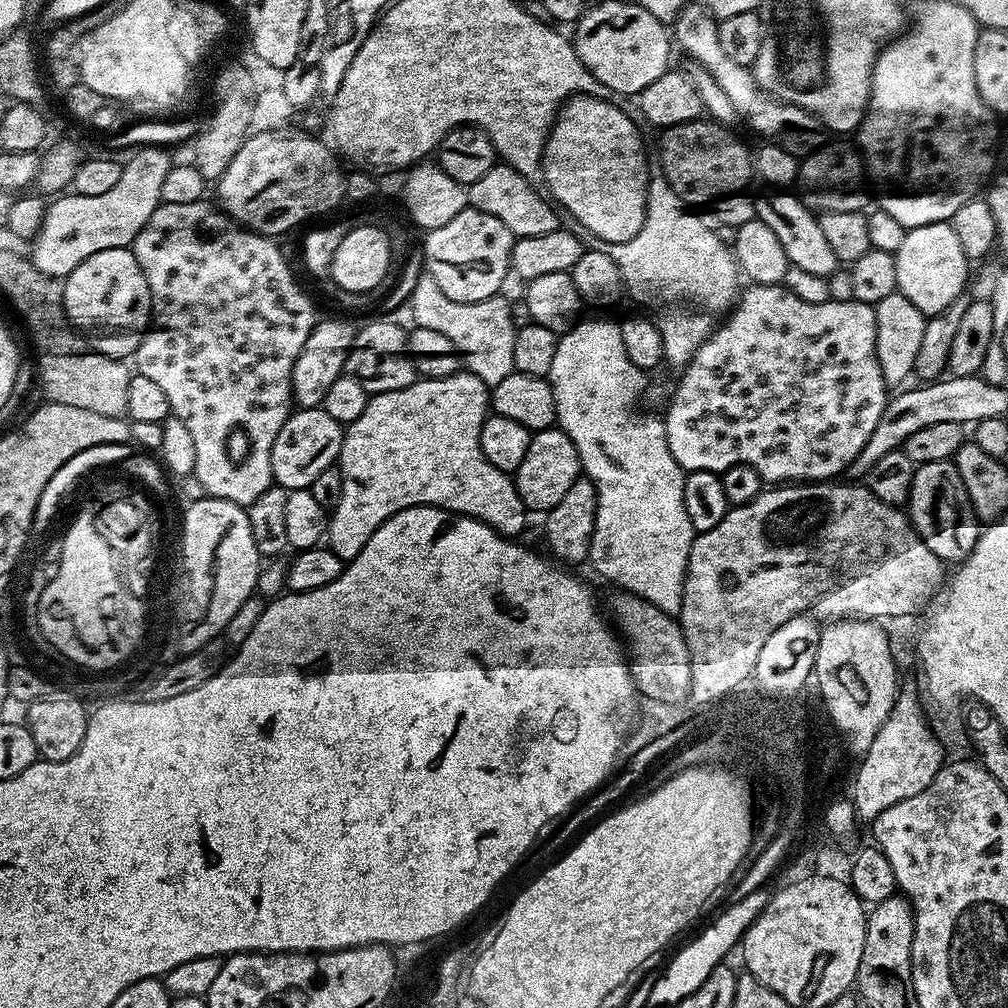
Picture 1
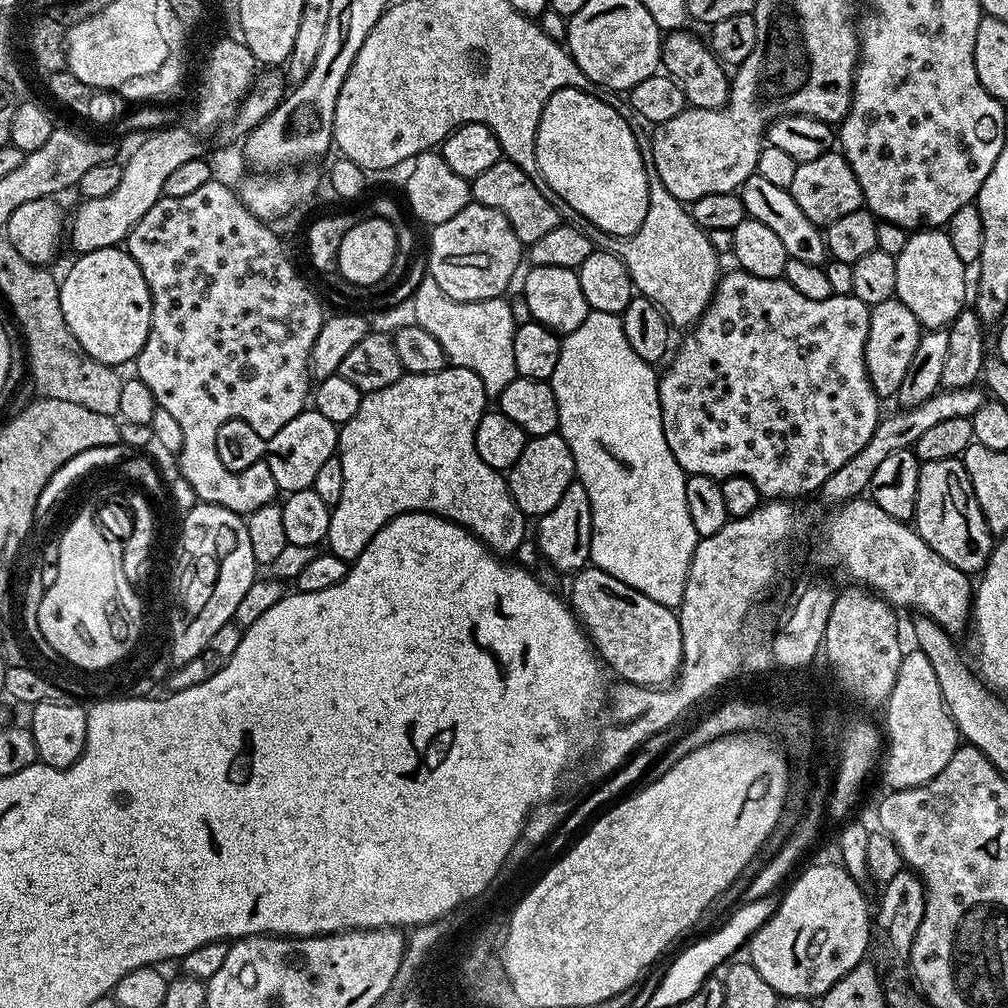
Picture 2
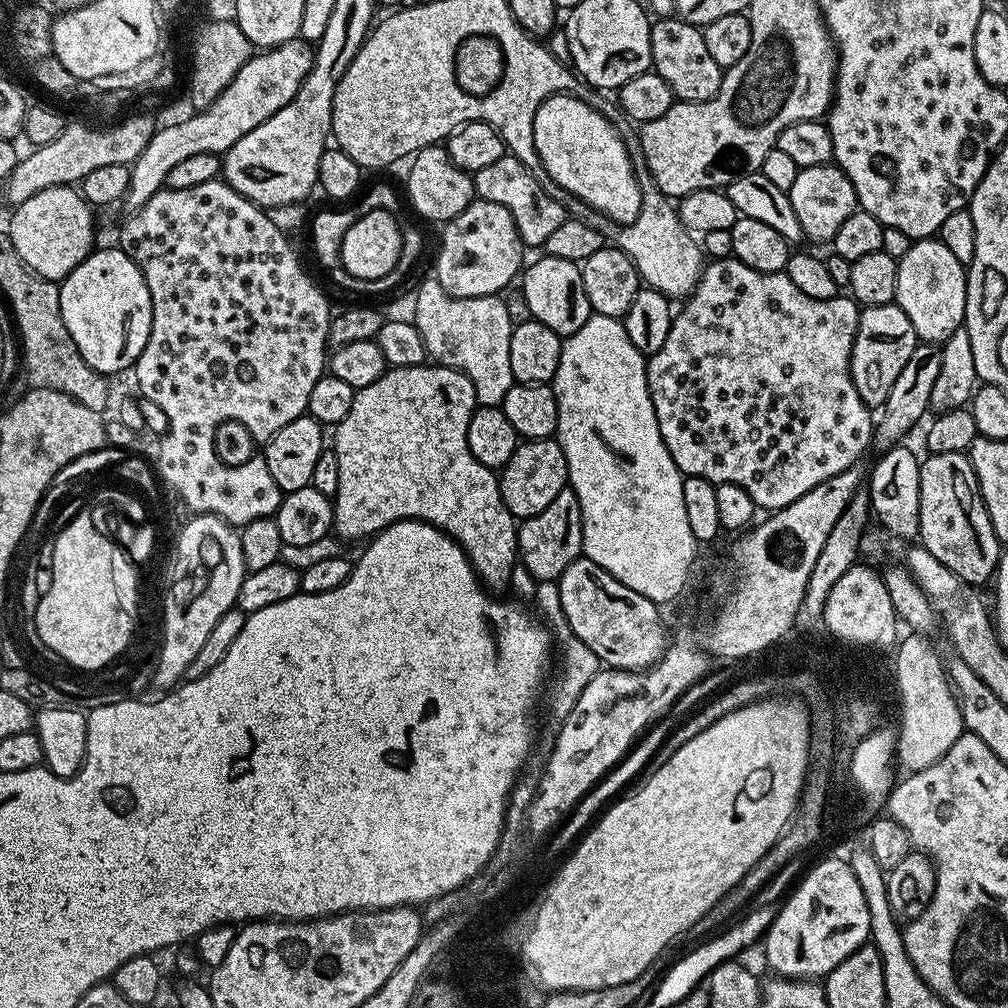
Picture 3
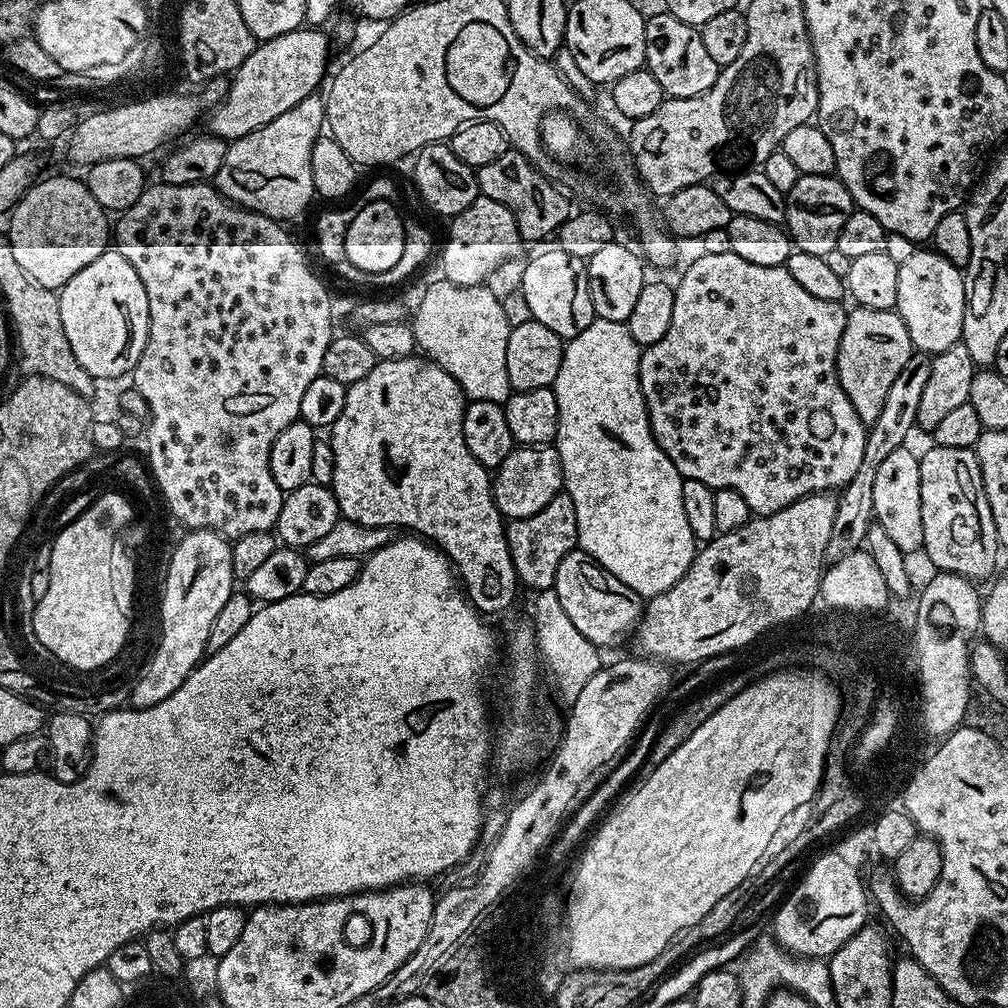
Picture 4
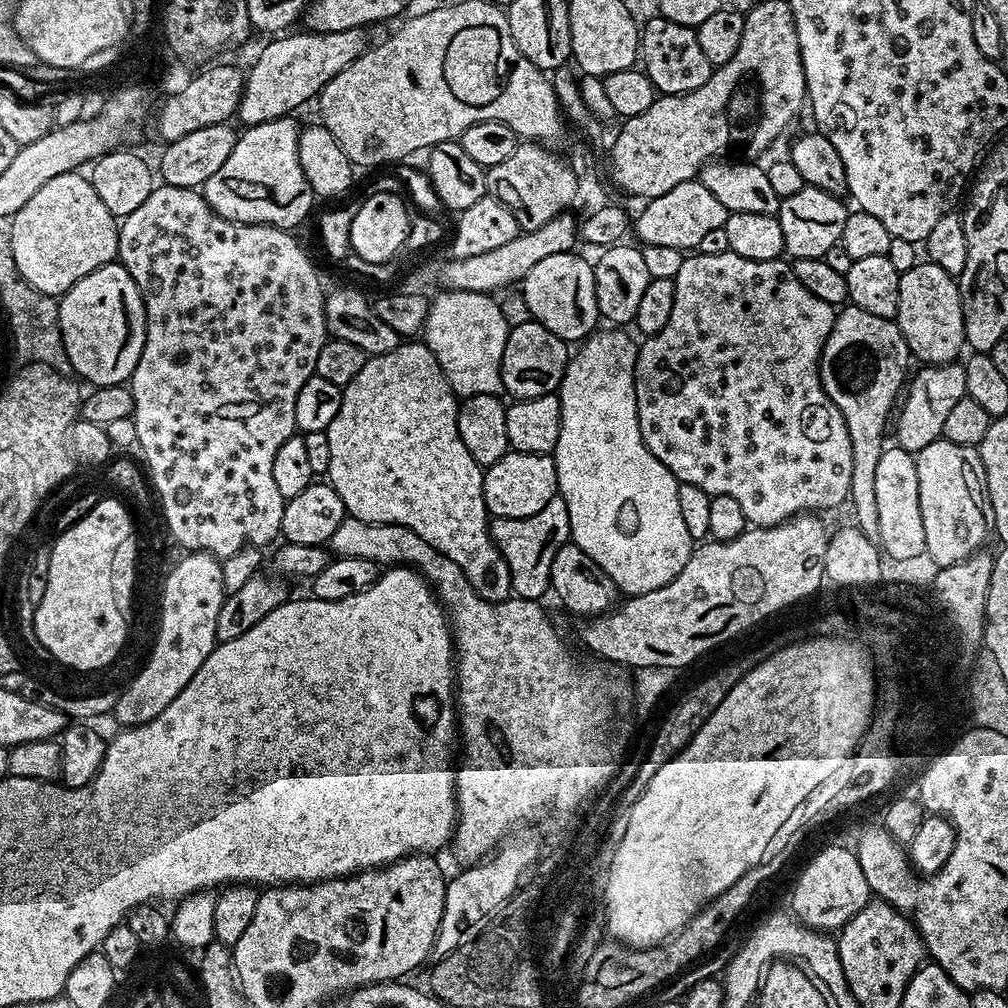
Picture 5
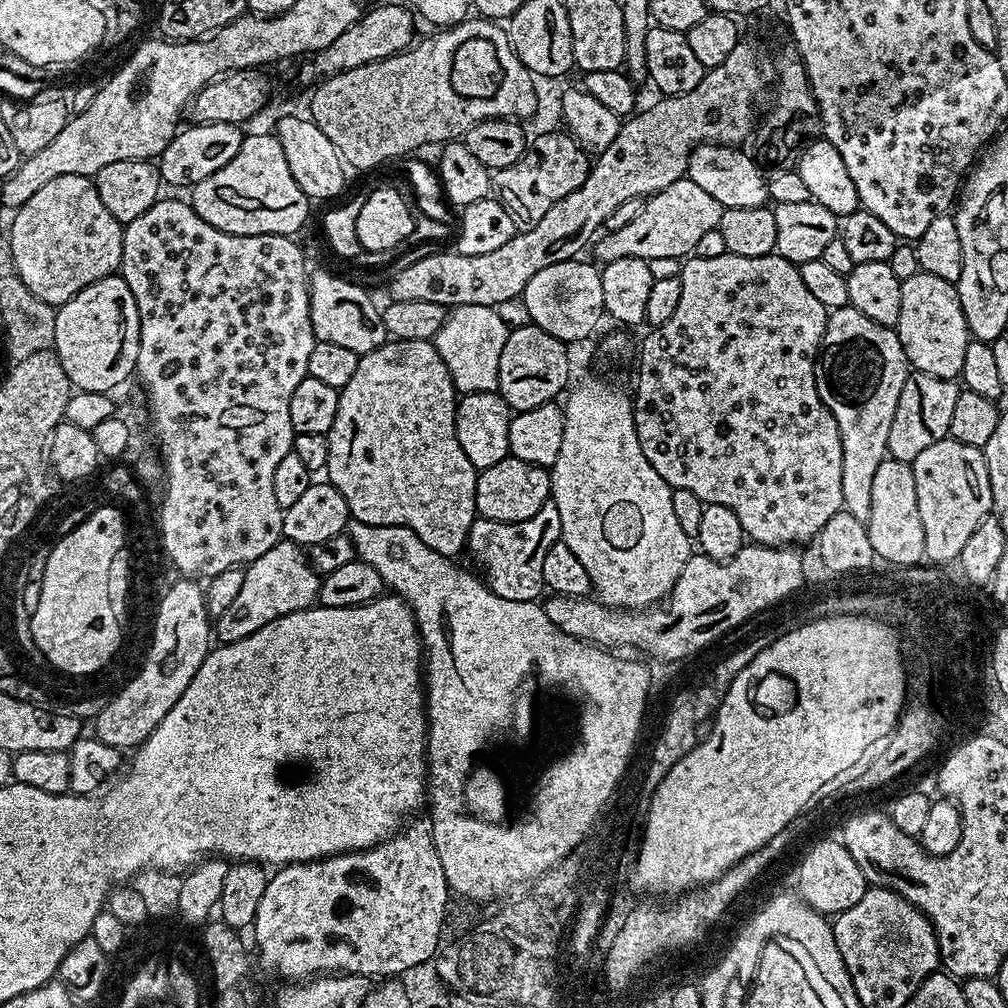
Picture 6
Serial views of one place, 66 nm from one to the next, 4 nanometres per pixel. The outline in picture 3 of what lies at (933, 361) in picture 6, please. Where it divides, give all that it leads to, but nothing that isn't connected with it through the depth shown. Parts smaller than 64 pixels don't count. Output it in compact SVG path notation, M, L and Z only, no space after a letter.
M939 238L917 240L906 250L904 256L899 257L896 265L898 282L896 283L896 303L910 318L910 326L914 326L917 341L931 345L943 345L949 340L964 323L964 311L966 310L966 286L968 278L966 265L954 258L954 253L940 241Z

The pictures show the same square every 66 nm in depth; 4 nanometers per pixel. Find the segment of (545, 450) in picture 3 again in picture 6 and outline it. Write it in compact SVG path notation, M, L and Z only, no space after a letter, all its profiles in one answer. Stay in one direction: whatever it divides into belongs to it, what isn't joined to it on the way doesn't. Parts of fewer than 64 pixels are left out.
M509 455L494 466L479 469L476 478L476 514L479 519L494 522L522 522L532 520L542 506L549 503L552 477L549 469Z

